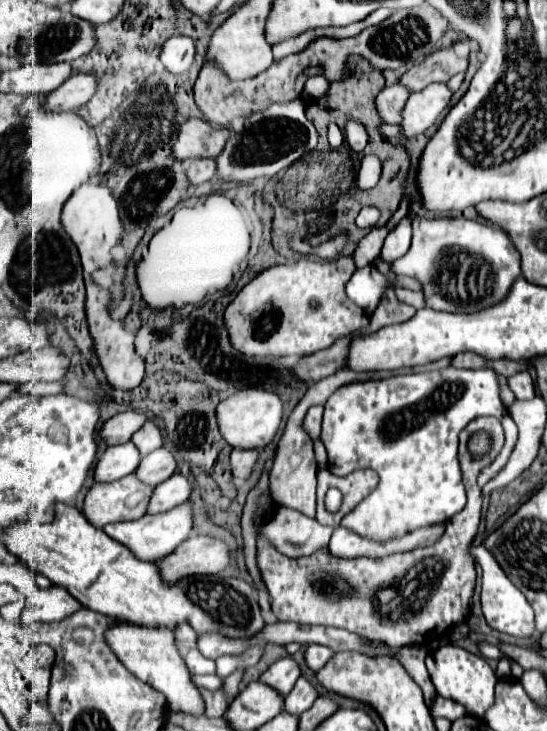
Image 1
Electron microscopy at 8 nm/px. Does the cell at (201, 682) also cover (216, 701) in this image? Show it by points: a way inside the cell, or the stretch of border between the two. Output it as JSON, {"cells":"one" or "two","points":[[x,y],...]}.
{"cells":"two","points":[[199,689],[209,689],[210,691],[217,691],[217,689],[221,689],[221,687],[223,687]]}

